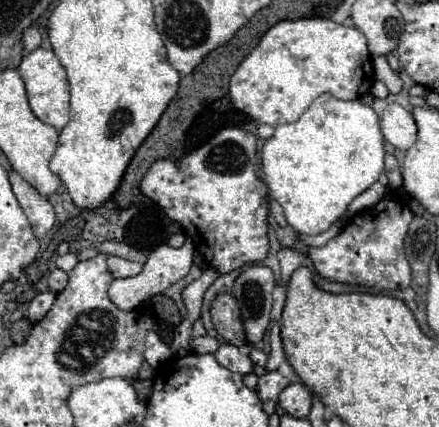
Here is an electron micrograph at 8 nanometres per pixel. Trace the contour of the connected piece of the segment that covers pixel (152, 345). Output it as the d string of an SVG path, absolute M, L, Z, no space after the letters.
M149 332L147 338L145 338L145 360L153 368L157 368L157 366L165 364L171 356L173 356L171 348L161 342L161 338L157 336L157 332Z

